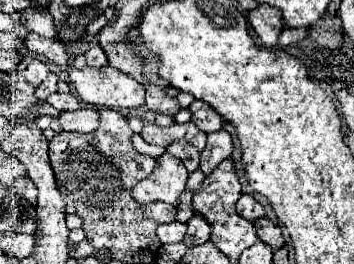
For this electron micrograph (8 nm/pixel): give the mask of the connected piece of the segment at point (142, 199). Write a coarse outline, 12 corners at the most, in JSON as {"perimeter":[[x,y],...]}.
{"perimeter":[[168,151],[132,187],[134,201],[178,203],[188,171]]}

